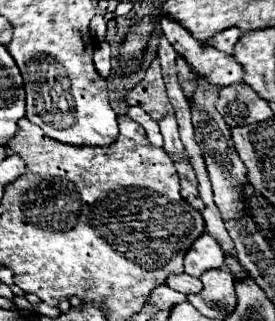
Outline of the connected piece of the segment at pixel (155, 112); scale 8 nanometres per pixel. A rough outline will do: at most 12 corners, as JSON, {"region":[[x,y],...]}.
{"region":[[159,57],[145,79],[127,91],[129,105],[159,121],[175,109],[165,93]]}

